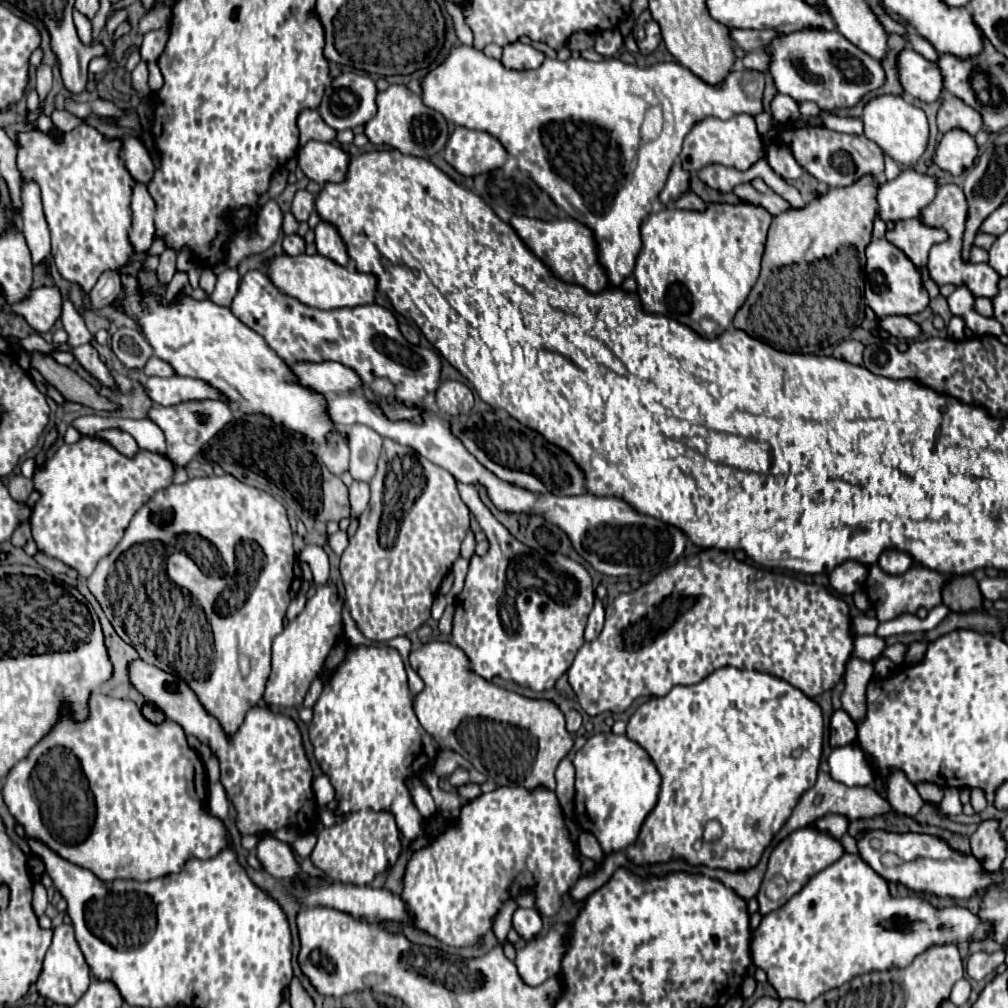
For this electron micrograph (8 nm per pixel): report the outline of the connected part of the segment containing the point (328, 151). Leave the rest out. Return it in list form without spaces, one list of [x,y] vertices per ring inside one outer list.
[[[311,141],[297,153],[297,163],[301,171],[319,185],[325,185],[329,181],[333,183],[345,181],[349,161],[351,157],[335,143]]]

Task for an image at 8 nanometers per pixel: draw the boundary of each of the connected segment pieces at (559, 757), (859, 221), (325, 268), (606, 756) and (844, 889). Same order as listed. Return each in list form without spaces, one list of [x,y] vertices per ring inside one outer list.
[[[425,643],[421,649],[409,655],[409,661],[425,683],[425,689],[415,697],[415,713],[419,717],[421,727],[437,741],[439,747],[447,747],[463,755],[463,759],[467,759],[479,773],[483,773],[495,785],[545,785],[547,789],[555,789],[555,771],[559,763],[571,753],[575,743],[575,735],[567,731],[565,715],[561,713],[557,703],[549,699],[529,699],[483,679],[471,669],[467,655],[453,643]]]
[[[863,175],[849,187],[837,187],[837,189],[827,187],[823,191],[815,191],[805,207],[801,209],[789,207],[781,215],[773,217],[760,274],[747,299],[747,305],[751,307],[751,303],[757,301],[759,291],[763,289],[763,283],[773,267],[789,265],[789,263],[803,263],[803,261],[811,263],[815,259],[837,253],[837,249],[843,245],[853,245],[857,249],[855,271],[863,271],[865,247],[871,243],[873,221],[877,217],[877,189],[879,189],[877,179],[873,175]]]
[[[287,253],[275,255],[275,257],[267,259],[265,273],[283,295],[299,299],[301,303],[305,303],[309,307],[317,307],[317,309],[367,305],[367,303],[373,303],[375,289],[377,289],[377,281],[373,275],[349,271],[319,253],[315,253],[315,255],[301,253],[297,257],[291,257]]]
[[[595,733],[573,755],[575,765],[575,813],[585,831],[591,831],[605,853],[625,849],[635,841],[639,823],[647,817],[659,795],[659,771],[647,751],[627,735]]]
[[[845,853],[819,875],[811,877],[803,891],[787,899],[783,907],[761,919],[761,925],[753,931],[751,959],[767,973],[767,979],[779,993],[779,999],[811,1003],[815,997],[851,981],[857,975],[905,967],[915,959],[915,955],[935,943],[959,943],[975,937],[987,937],[987,923],[965,907],[935,909],[917,897],[891,897],[887,881],[881,875],[877,875],[859,855]]]

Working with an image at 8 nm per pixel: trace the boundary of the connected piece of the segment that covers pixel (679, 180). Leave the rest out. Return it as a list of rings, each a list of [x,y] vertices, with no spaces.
[[[675,163],[659,199],[663,205],[667,205],[667,199],[675,199],[675,195],[681,195],[683,191],[689,191],[689,175],[679,167],[679,163]]]

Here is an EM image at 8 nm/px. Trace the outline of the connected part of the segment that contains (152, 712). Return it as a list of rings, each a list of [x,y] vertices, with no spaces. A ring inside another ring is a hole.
[[[145,703],[145,705],[141,707],[141,711],[143,711],[143,717],[145,717],[147,721],[151,721],[151,723],[163,723],[163,721],[165,721],[165,715],[163,715],[153,703]]]

